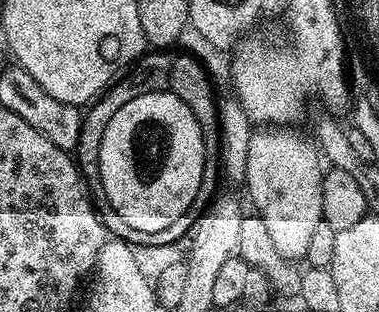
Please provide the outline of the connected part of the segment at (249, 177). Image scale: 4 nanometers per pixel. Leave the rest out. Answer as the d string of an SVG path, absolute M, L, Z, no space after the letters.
M277 126L272 130L254 131L250 138L250 150L247 153L247 170L244 187L249 187L249 196L253 199L256 215L261 216L268 233L271 234L271 246L282 260L304 261L308 254L311 234L323 217L323 179L322 161L319 152L312 143L300 140L288 127Z

